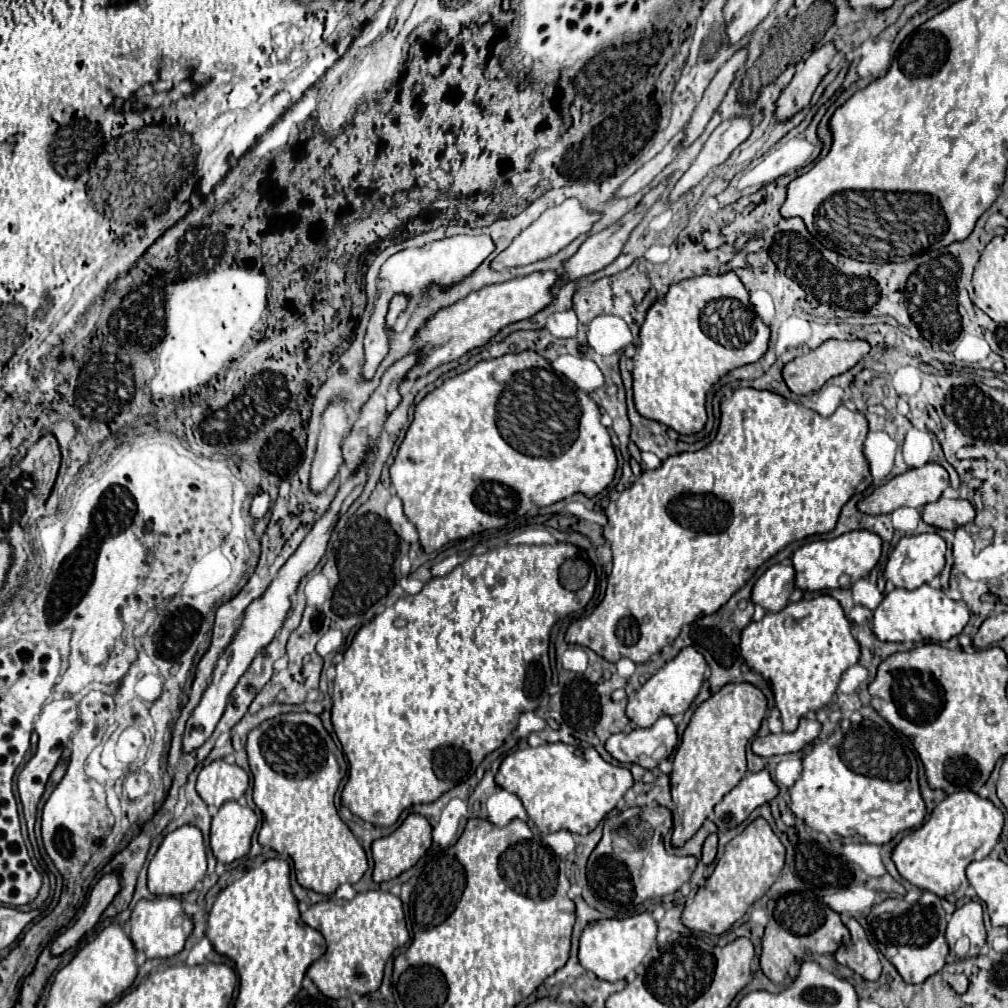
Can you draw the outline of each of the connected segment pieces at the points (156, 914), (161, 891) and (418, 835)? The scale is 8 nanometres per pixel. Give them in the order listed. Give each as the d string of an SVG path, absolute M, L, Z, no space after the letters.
M178 898L166 900L140 900L130 916L130 940L136 952L142 952L148 960L152 958L170 958L182 952L186 938L192 932L192 920L184 914Z
M182 826L182 828L176 828L174 832L166 834L158 852L150 860L148 890L156 898L184 896L184 894L192 892L198 882L202 882L204 874L206 874L206 850L204 850L202 832L194 826Z
M410 814L390 836L372 842L374 882L386 882L412 868L432 844L432 826L420 814Z

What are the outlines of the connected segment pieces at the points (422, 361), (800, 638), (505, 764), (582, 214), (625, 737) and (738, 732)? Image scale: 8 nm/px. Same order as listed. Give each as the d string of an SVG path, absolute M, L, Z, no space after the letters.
M546 270L546 272L534 272L524 278L508 280L496 286L486 286L478 292L468 294L464 300L442 308L428 324L418 332L418 344L420 358L416 368L408 372L406 378L418 378L422 374L428 374L436 366L444 362L458 360L466 352L484 346L492 336L496 336L504 326L532 318L536 312L544 310L556 296L558 288L558 272Z
M818 596L812 600L788 604L780 612L766 612L760 622L750 622L742 630L740 654L752 670L760 672L772 684L776 708L782 714L782 728L784 732L794 732L802 716L806 716L810 710L816 712L824 708L832 700L842 672L858 662L860 646L852 636L852 626L846 620L838 600L832 596Z
M562 742L538 747L527 745L508 754L500 764L496 774L498 786L522 800L528 818L542 834L558 830L590 834L632 786L630 770L604 762L592 748L582 750L580 756L576 750L578 748Z
M568 198L558 206L548 208L536 222L532 222L522 234L518 234L514 238L514 242L492 262L494 270L504 270L504 268L514 268L514 266L526 266L532 262L540 262L546 260L554 254L558 254L562 248L566 248L570 242L574 242L580 234L586 234L594 222L598 222L602 218L602 212L594 212L594 210L586 210L586 206L576 200L576 198Z
M660 716L650 728L636 728L630 734L612 734L606 740L606 750L612 758L626 764L640 764L644 768L658 766L654 754L658 748L666 748L672 754L678 744L676 726L670 716Z
M748 682L726 684L720 692L698 706L684 730L670 774L672 800L676 805L673 826L682 827L682 832L672 834L674 846L684 846L684 842L698 832L712 808L742 780L746 772L746 744L758 732L764 714L766 698Z

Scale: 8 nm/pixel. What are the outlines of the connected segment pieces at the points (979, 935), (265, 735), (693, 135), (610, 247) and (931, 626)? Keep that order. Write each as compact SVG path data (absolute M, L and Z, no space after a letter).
M968 902L962 908L958 908L946 928L946 942L952 948L954 942L962 936L970 938L970 956L978 956L980 948L986 942L986 930L982 922L982 906L978 902Z
M290 712L266 720L248 734L246 752L254 778L252 798L264 818L258 834L260 846L290 856L302 888L332 896L338 886L356 884L368 860L336 812L332 796L346 776L346 760L320 718L310 712Z
M742 46L740 50L736 50L736 52L732 54L732 58L730 58L730 60L718 70L718 74L712 78L710 86L708 86L706 92L704 92L702 102L698 104L698 108L694 110L694 114L692 114L692 118L690 118L688 126L686 126L686 138L684 138L684 142L682 142L684 148L690 146L690 144L704 132L708 120L714 116L716 108L720 106L722 98L726 96L728 88L732 86L732 82L734 82L734 78L736 78L736 72L744 66L746 60L748 60L748 48Z
M646 194L640 200L640 204L634 210L630 210L626 216L622 216L616 224L608 226L598 234L588 236L584 244L578 248L578 252L564 264L564 276L560 276L560 284L564 284L564 280L584 278L612 264L618 258L630 232L640 224L640 220L644 218L644 214L654 202L656 200L648 200Z
M922 584L916 590L896 588L886 594L880 606L874 610L872 630L882 642L946 642L964 630L968 618L970 614L964 602L954 602L942 590Z

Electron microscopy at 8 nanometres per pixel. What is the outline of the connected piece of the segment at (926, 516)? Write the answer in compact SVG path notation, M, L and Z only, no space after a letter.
M940 498L922 508L922 520L934 528L956 530L966 526L976 516L972 504L968 500L946 500Z

